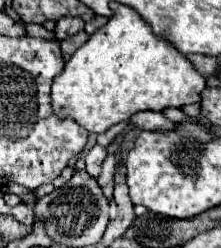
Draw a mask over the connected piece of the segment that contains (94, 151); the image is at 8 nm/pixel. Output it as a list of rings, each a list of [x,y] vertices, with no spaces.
[[[94,145],[94,147],[88,151],[88,155],[84,157],[84,161],[86,161],[86,171],[88,171],[94,179],[100,175],[100,165],[102,165],[104,157],[106,157],[106,149],[104,149],[102,145]]]

